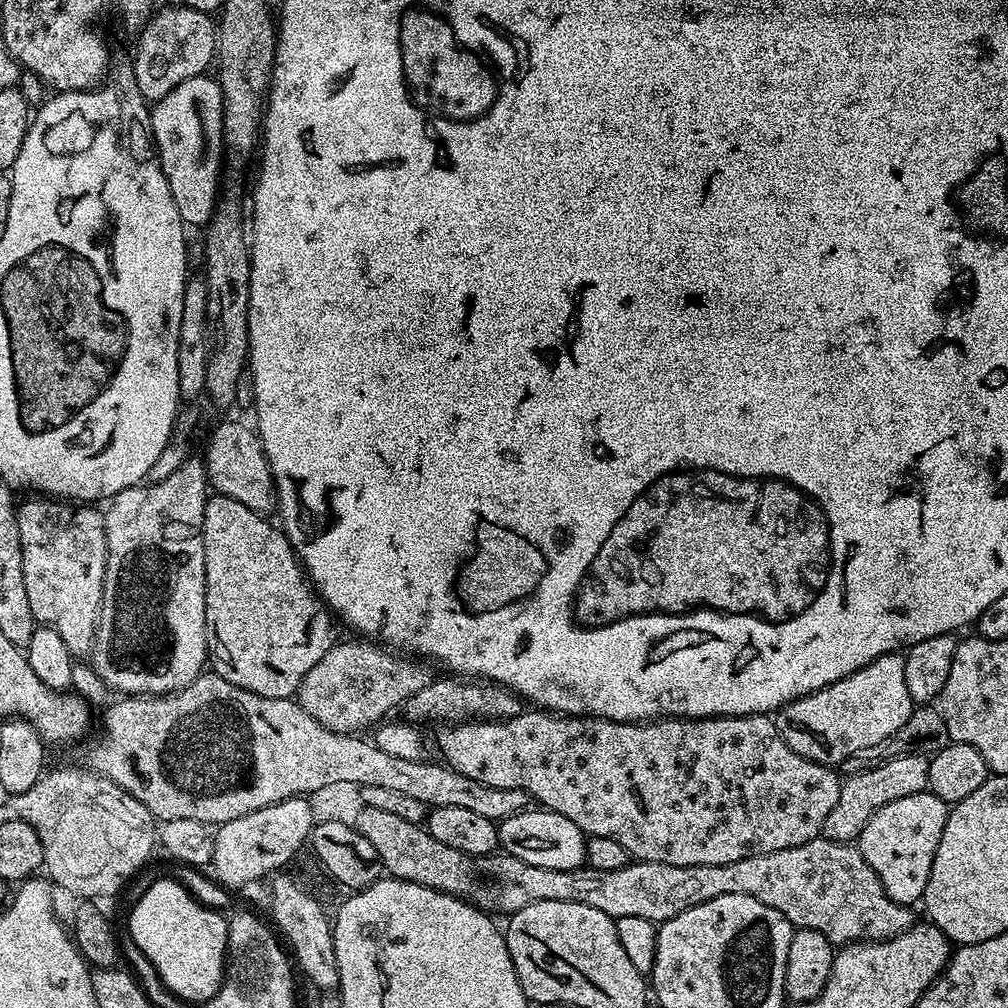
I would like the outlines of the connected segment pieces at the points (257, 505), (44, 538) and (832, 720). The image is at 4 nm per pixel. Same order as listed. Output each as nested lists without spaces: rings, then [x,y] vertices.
[[[224,422],[218,425],[208,440],[208,449],[202,453],[202,459],[209,485],[219,495],[234,498],[235,501],[242,502],[244,506],[249,506],[250,509],[261,514],[269,513],[269,509],[275,507],[275,477],[268,464],[259,435],[249,425],[247,427],[240,422]]]
[[[28,498],[18,508],[18,529],[21,535],[22,571],[26,593],[37,625],[52,628],[66,642],[73,657],[87,657],[96,640],[96,622],[104,597],[106,574],[106,534],[104,512],[84,502],[65,502],[60,498]]]
[[[889,654],[822,690],[783,704],[776,709],[774,719],[778,734],[794,754],[837,766],[867,748],[879,749],[910,718],[913,707],[910,690],[906,690],[904,656]]]

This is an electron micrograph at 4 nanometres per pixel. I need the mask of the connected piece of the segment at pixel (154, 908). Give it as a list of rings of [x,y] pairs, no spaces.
[[[156,880],[140,896],[128,920],[131,943],[146,954],[169,992],[184,1002],[207,1002],[224,982],[228,921],[212,908],[203,908],[172,880]]]

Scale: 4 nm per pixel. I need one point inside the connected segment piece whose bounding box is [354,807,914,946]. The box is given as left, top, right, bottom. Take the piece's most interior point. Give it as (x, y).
(822, 885)

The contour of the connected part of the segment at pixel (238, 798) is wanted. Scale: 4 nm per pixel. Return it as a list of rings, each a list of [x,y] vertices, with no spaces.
[[[201,674],[197,680],[190,682],[190,686],[178,688],[174,692],[163,696],[124,696],[117,704],[112,704],[104,712],[104,725],[100,728],[100,737],[89,746],[84,752],[83,763],[98,775],[104,775],[110,781],[117,783],[122,790],[128,791],[143,806],[146,806],[152,816],[157,821],[165,822],[172,819],[196,819],[198,822],[207,826],[219,826],[230,822],[234,818],[242,818],[242,814],[250,814],[262,810],[271,804],[281,804],[283,800],[289,800],[291,796],[307,797],[327,786],[330,782],[354,782],[361,786],[378,786],[383,789],[398,790],[399,793],[406,794],[407,797],[416,798],[418,801],[427,805],[429,809],[441,808],[442,806],[459,806],[459,808],[470,810],[474,814],[482,814],[482,818],[490,818],[494,821],[502,821],[510,818],[514,814],[525,811],[529,807],[530,797],[522,790],[506,790],[505,788],[495,788],[486,786],[482,782],[474,782],[474,778],[466,778],[458,770],[449,768],[443,762],[431,764],[431,759],[425,758],[418,761],[406,761],[398,758],[394,754],[386,754],[386,750],[378,750],[374,742],[368,744],[356,734],[345,734],[343,732],[331,732],[326,726],[322,726],[295,699],[275,700],[274,698],[262,698],[250,690],[242,690],[226,678],[215,674]]]

